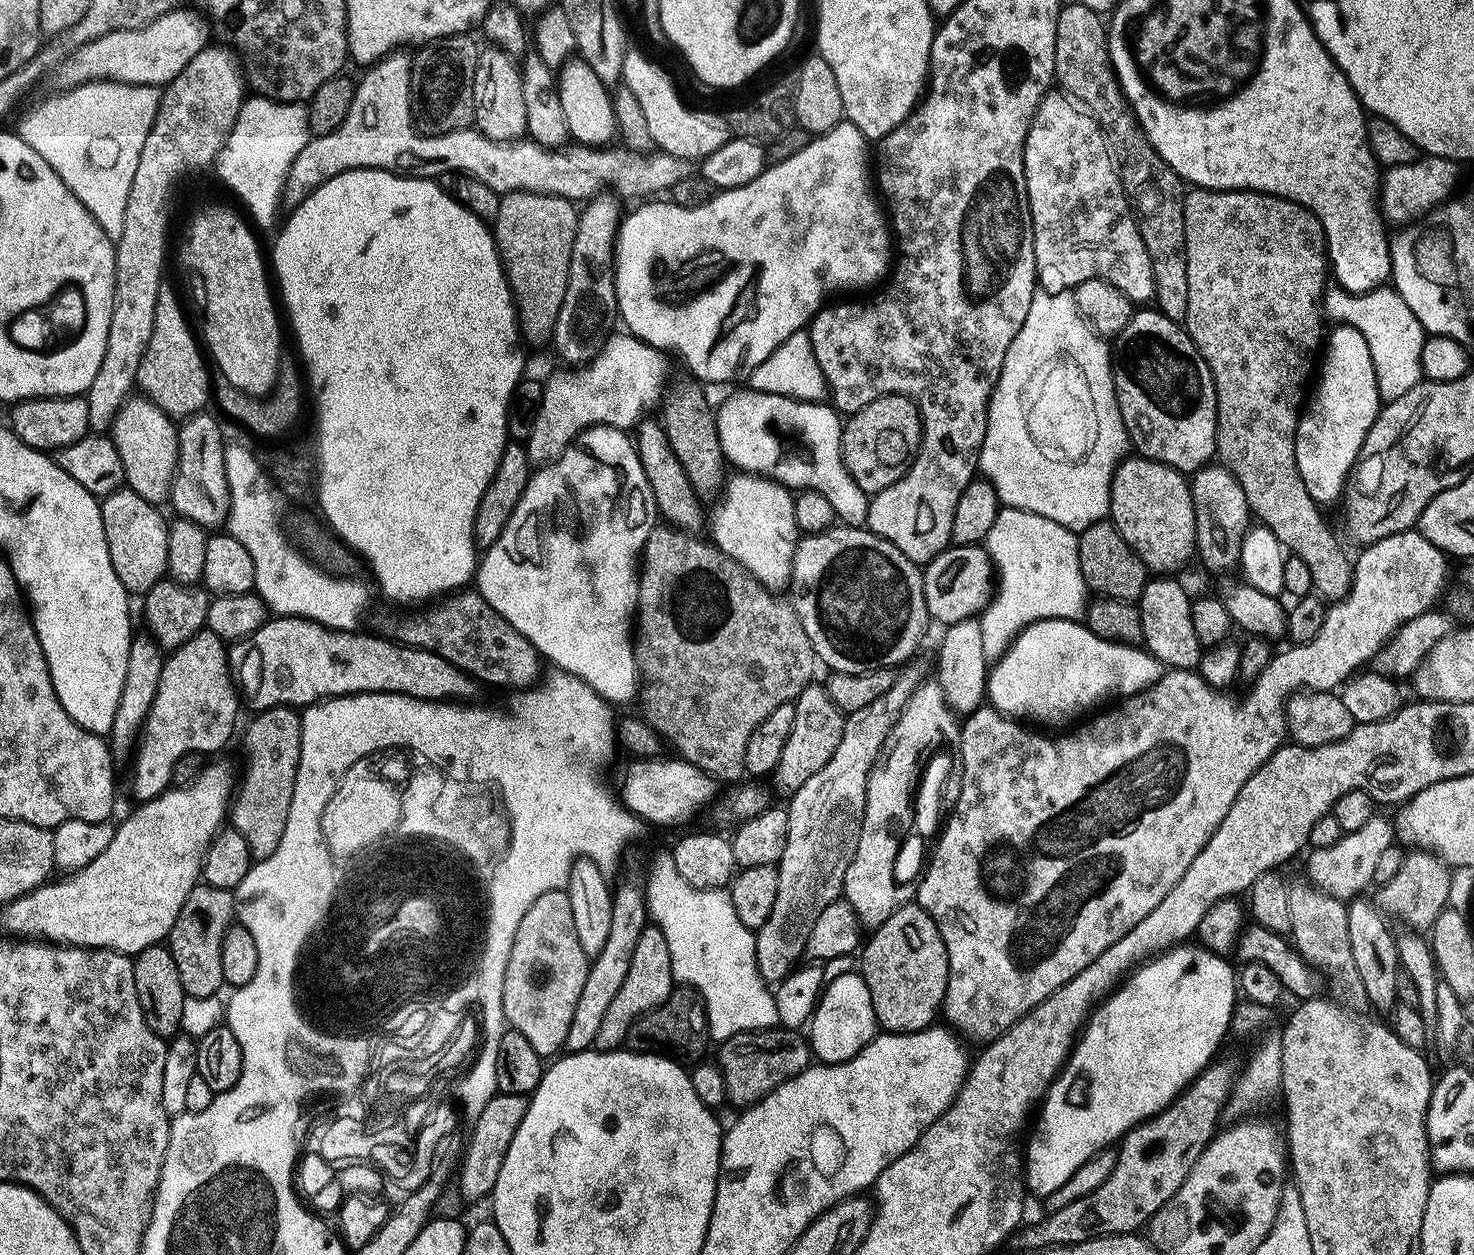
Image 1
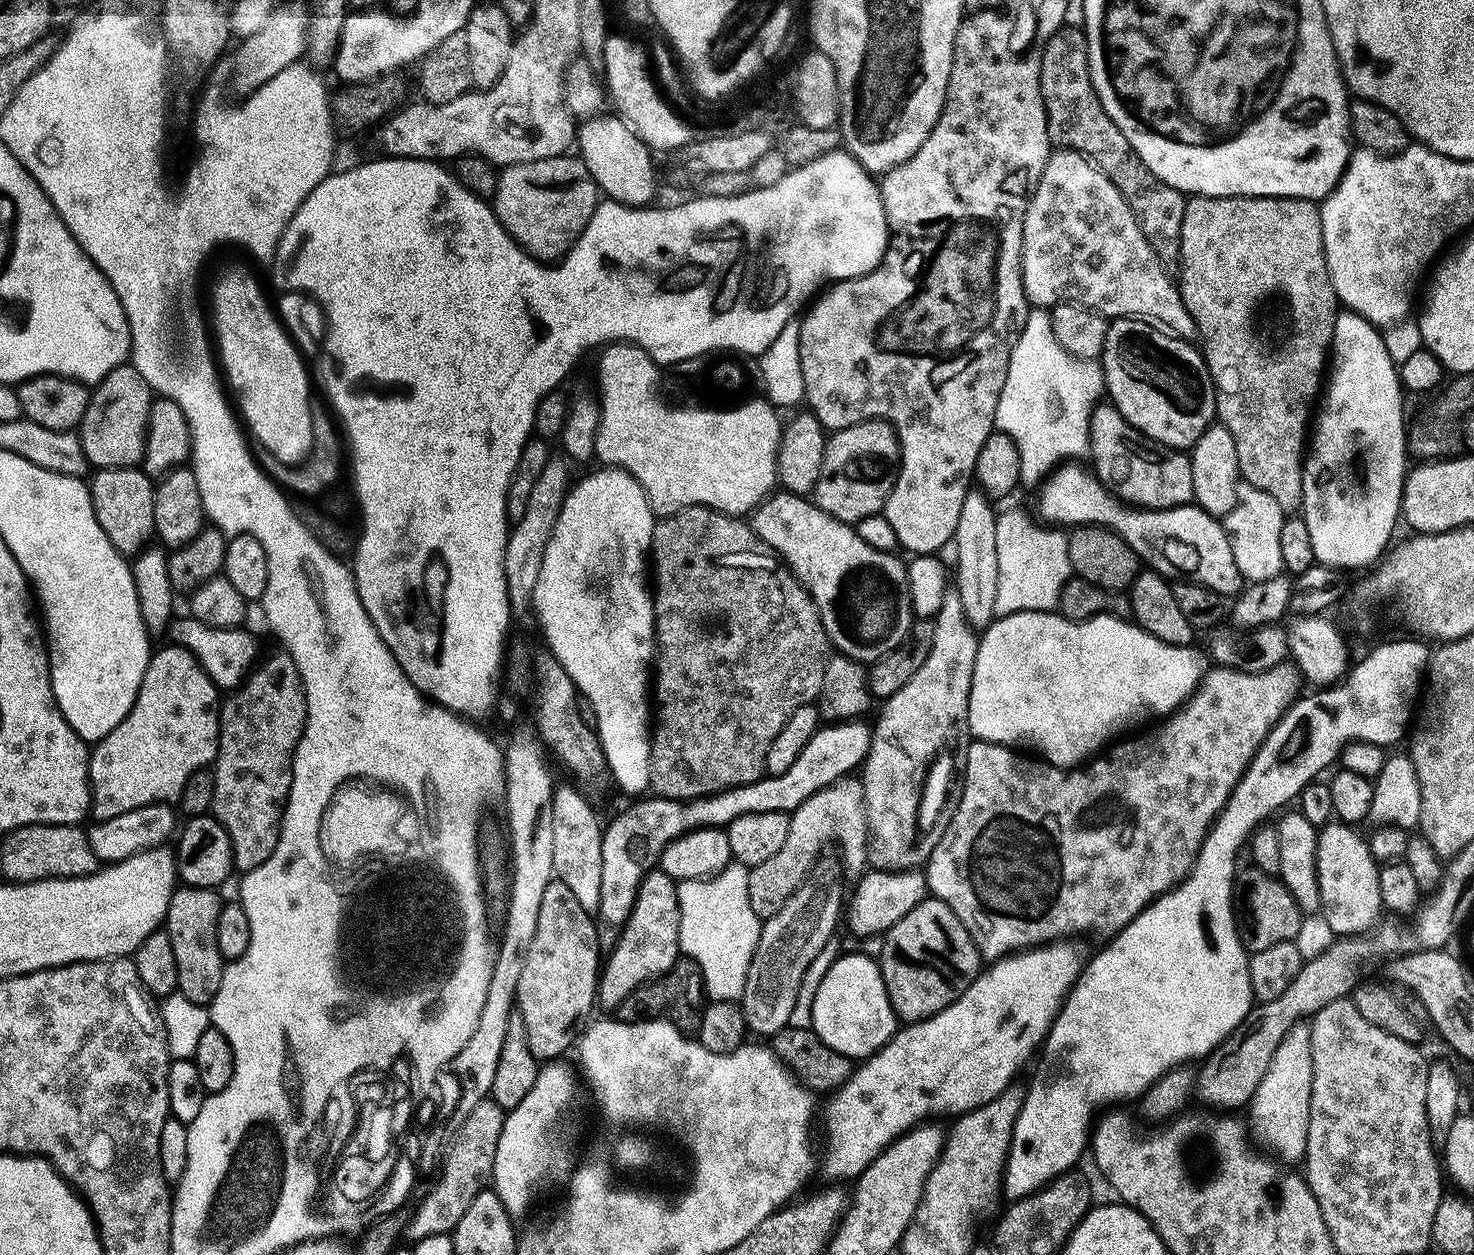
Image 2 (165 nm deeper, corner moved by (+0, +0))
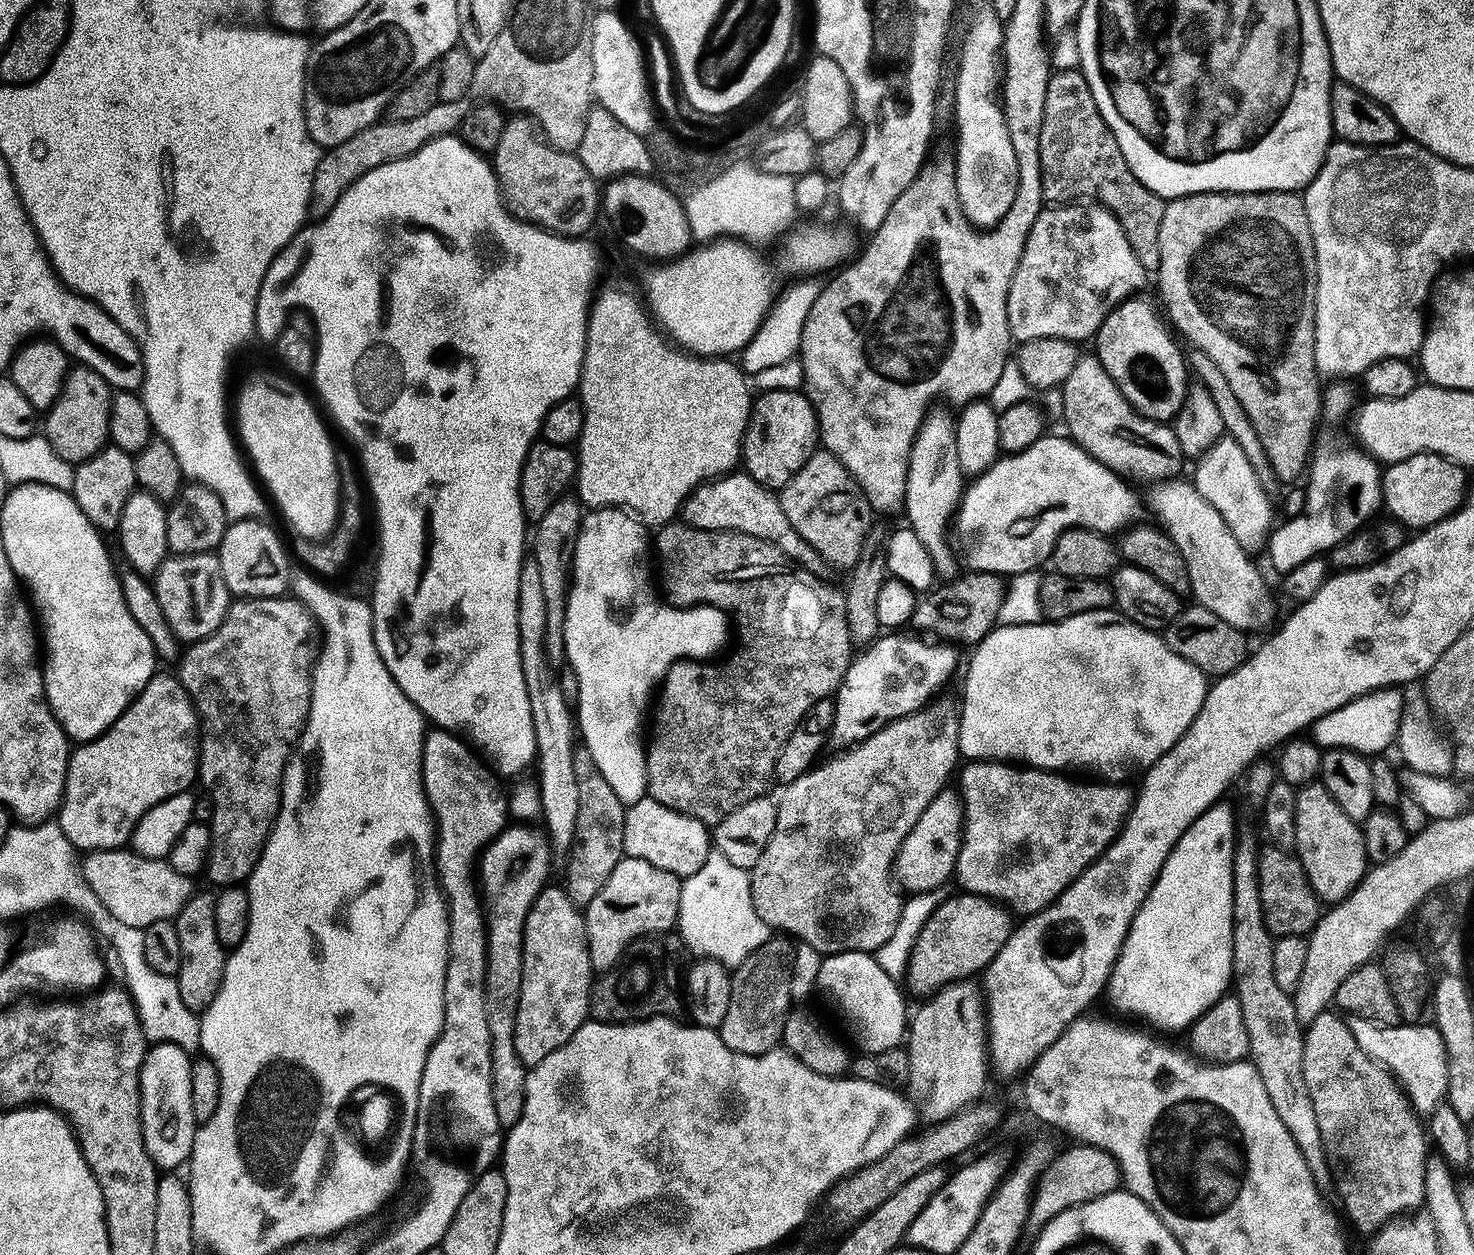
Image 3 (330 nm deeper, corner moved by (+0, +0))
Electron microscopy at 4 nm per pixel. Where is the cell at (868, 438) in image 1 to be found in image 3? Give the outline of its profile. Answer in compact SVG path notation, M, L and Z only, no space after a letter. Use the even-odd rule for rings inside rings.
M823 450L813 452L806 466L802 466L802 470L798 470L798 474L794 474L794 478L790 478L790 482L779 489L778 495L782 510L786 510L786 518L790 518L790 526L798 530L800 537L824 559L825 565L832 567L833 564L836 568L848 570L858 562L868 532L874 525L874 513L864 493L857 490L856 481L848 473L846 466L838 458L834 458L834 454Z

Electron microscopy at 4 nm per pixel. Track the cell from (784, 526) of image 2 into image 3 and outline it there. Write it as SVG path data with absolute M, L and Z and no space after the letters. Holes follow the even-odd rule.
M733 470L715 477L711 482L698 485L684 499L682 520L691 528L750 534L780 548L786 556L792 557L810 572L820 574L823 573L822 570L825 571L824 559L800 537L794 526L790 526L790 518L786 518L786 510L782 510L779 495L773 489L763 488L761 484L754 482L754 478L750 478L743 470Z

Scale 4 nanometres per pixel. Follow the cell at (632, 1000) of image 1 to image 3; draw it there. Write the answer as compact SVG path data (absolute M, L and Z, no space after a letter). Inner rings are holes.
M625 856L614 866L606 886L583 909L590 962L597 973L603 974L615 966L633 940L664 934L667 928L677 927L681 883L681 877L658 870L658 866L650 866L642 858Z

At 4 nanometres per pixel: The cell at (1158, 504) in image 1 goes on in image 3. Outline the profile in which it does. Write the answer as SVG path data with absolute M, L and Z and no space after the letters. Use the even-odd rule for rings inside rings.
M1095 354L1081 355L1080 361L1070 370L1070 378L1062 385L1060 392L1062 417L1068 423L1067 435L1075 440L1082 450L1086 450L1095 460L1105 464L1110 471L1123 474L1136 480L1156 480L1152 482L1167 482L1181 475L1180 467L1186 464L1182 454L1182 446L1178 446L1178 438L1174 434L1171 423L1163 420L1146 418L1118 390L1114 378L1106 374L1102 362Z

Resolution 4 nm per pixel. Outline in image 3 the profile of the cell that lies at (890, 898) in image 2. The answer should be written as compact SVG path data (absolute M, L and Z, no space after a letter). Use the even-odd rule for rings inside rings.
M945 786L922 810L922 818L914 822L914 830L906 834L896 855L894 876L905 893L936 892L947 880L953 879L960 837L964 830L964 802L955 787Z

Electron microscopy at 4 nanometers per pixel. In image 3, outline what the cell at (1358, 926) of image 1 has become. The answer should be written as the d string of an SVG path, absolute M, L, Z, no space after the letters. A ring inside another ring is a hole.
M1323 782L1308 784L1296 793L1296 846L1295 855L1300 857L1300 865L1310 878L1310 886L1324 902L1339 902L1348 899L1348 895L1360 885L1360 880L1370 867L1370 861L1364 845L1364 833L1361 825L1344 813L1342 806L1326 790Z

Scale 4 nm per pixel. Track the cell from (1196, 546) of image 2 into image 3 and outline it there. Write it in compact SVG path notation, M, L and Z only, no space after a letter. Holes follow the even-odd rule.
M1045 434L1035 440L1025 452L1013 452L999 457L995 464L975 477L965 487L954 517L954 528L960 531L964 547L962 560L973 572L999 572L1011 578L1016 573L1035 572L1039 564L1049 563L1058 538L1071 528L1089 528L1105 534L1123 533L1141 519L1142 500L1128 489L1129 481L1078 447L1067 435Z

